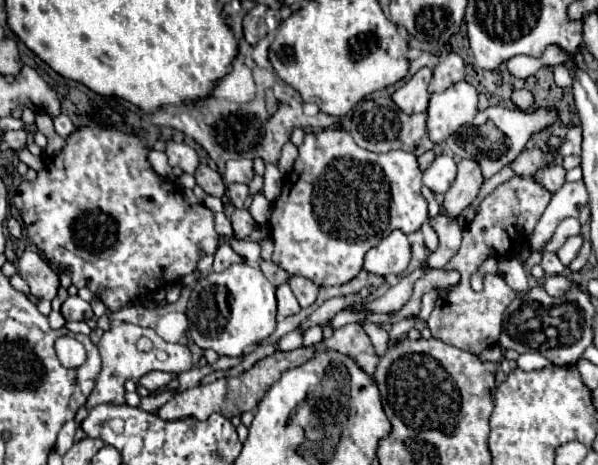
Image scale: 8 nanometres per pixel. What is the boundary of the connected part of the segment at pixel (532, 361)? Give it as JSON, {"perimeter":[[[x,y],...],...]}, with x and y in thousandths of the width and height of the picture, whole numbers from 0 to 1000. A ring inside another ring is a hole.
{"perimeter":[[[871,761],[865,770],[865,787],[878,800],[888,800],[888,796],[905,796],[905,791],[915,791],[925,783],[915,770],[908,770],[905,761]]]}

